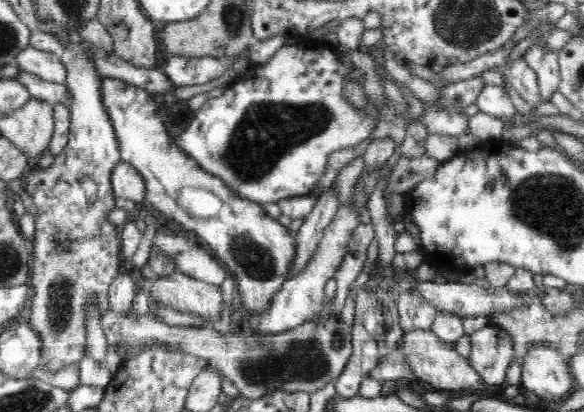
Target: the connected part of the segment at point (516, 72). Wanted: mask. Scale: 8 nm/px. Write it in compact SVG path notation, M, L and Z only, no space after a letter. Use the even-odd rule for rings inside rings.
M524 56L504 67L505 81L510 83L520 97L532 108L539 106L544 99L540 97L540 88L535 71L527 66Z

